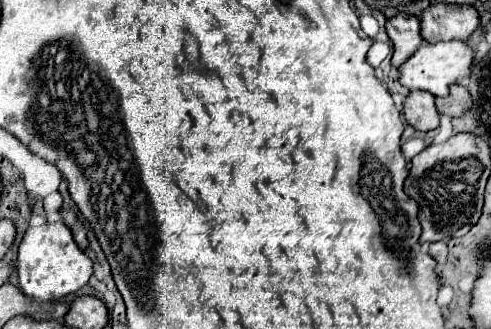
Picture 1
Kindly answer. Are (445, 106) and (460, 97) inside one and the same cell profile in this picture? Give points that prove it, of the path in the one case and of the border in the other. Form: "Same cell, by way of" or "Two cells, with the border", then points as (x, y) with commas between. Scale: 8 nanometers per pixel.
Same cell, by way of (452, 101)

